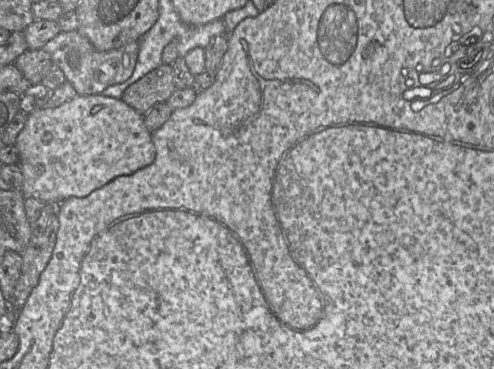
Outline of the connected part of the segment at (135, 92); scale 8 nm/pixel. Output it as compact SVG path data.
M162 63L131 84L120 99L139 114L145 115L154 105L166 102L175 90L172 66Z

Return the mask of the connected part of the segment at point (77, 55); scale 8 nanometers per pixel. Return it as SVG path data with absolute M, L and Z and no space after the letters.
M77 30L60 32L42 49L46 51L54 65L58 66L72 85L77 95L101 94L107 87L123 83L132 75L139 53L138 41L132 41L125 46L100 52Z

